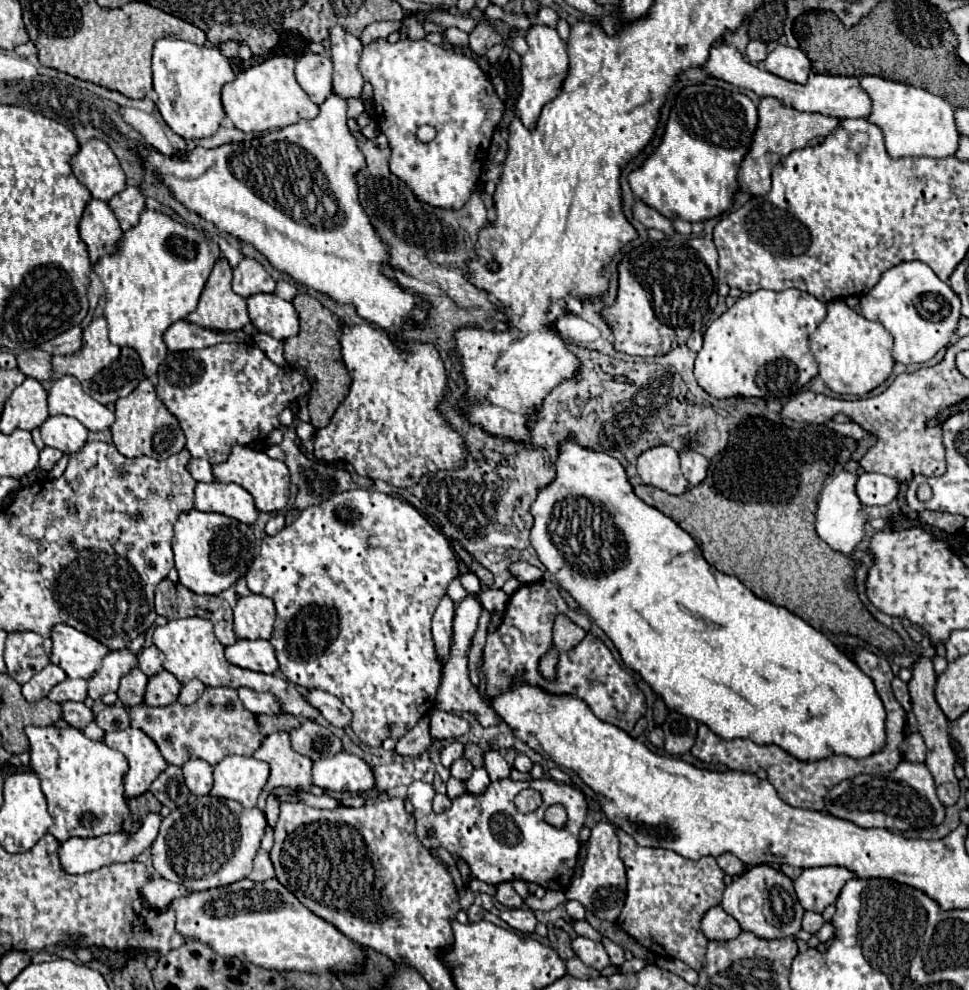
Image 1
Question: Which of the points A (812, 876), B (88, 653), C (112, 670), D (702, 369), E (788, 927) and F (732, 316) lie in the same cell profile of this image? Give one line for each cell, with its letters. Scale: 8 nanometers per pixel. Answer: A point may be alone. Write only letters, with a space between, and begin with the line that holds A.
A
B
C
D F
E

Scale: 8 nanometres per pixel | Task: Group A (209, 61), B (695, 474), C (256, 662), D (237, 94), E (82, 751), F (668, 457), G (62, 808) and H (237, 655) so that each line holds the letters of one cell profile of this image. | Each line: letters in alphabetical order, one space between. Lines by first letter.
A
B
C H
D
E G
F

